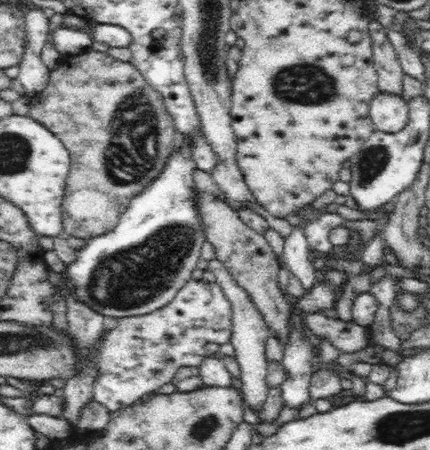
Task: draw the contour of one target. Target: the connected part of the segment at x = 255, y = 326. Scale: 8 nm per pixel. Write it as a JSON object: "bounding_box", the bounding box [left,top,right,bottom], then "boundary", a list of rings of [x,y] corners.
{"bounding_box":[208,259,271,413],"boundary":[[[217,259],[208,261],[208,270],[215,276],[215,282],[222,287],[226,299],[232,306],[232,338],[231,344],[234,347],[234,359],[240,367],[240,378],[242,381],[241,392],[243,392],[243,402],[247,404],[254,412],[260,413],[266,400],[269,388],[266,385],[266,373],[268,360],[266,360],[265,346],[266,341],[271,336],[269,327],[264,321],[262,314],[252,303],[250,296],[244,288],[240,287],[229,270]]]}

